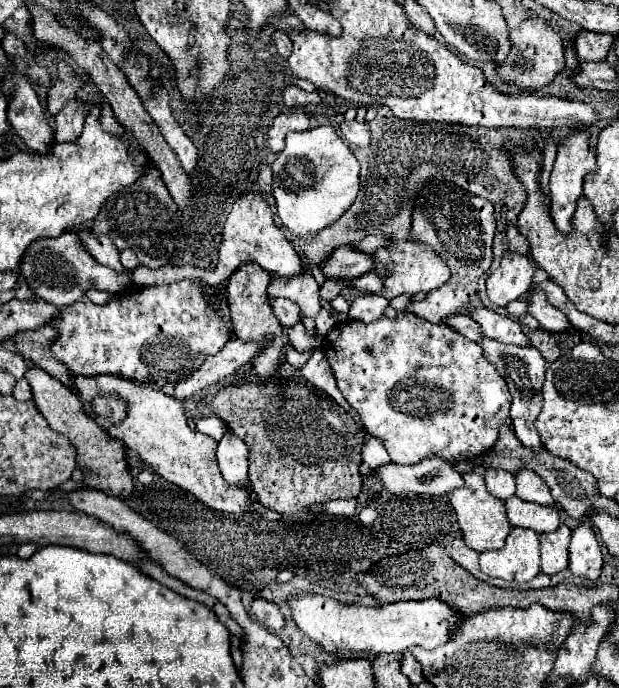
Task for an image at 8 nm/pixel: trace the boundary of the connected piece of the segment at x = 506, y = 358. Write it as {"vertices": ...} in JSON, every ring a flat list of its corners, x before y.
{"vertices":[[484,336,484,342,478,342,478,344,482,346,488,362,496,368,496,372,506,380,506,384,510,388,510,394,512,394,510,416,512,416,512,428,516,432,516,438,524,446,528,446,532,450,540,450,542,440,538,436,538,430,534,428,534,420,542,408,542,384,544,384,544,372,546,372,546,362,544,362,542,354,532,346,504,344,504,342,486,338,486,336]]}

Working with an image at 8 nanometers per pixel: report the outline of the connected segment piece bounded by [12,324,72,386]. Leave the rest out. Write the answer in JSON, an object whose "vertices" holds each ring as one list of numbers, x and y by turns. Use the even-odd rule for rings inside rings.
{"vertices":[[48,324,36,330,18,332,12,340,24,360,46,370,50,376,58,378,64,386,72,386,72,372,68,372,68,368,50,354,50,340,54,336,56,336,56,330]]}

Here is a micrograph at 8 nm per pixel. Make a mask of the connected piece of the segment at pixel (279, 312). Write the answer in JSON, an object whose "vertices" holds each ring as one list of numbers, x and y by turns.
{"vertices":[[274,298,274,300,272,300,272,310,274,310,276,320,282,324,284,330,292,328,292,326,298,322,300,308,298,308,298,304,294,304,292,300,286,300,286,298]]}

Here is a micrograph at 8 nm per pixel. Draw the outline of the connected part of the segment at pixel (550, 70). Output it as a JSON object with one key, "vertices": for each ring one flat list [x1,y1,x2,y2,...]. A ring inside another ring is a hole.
{"vertices":[[526,18,516,30,510,34,512,50,508,58,498,66,498,74,502,80,518,86,520,90,536,90,552,82,552,78,564,70,564,46,562,38,546,24,542,18]]}

